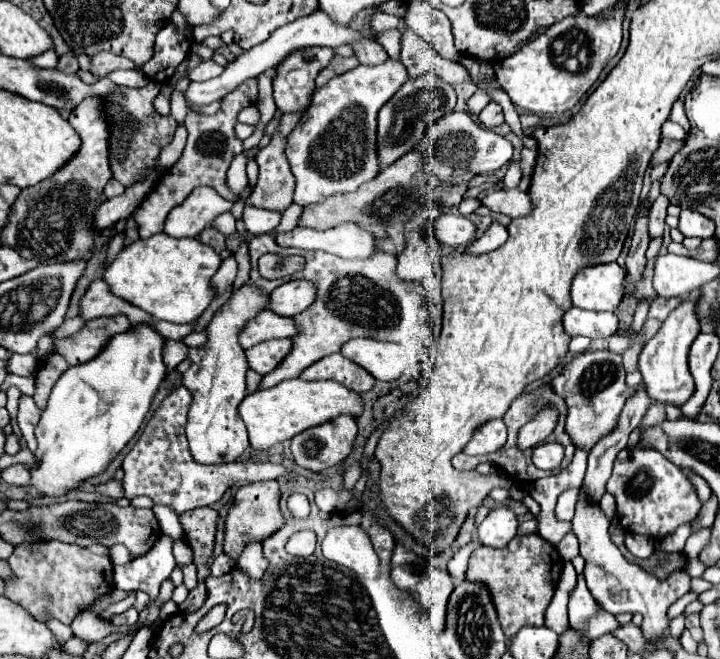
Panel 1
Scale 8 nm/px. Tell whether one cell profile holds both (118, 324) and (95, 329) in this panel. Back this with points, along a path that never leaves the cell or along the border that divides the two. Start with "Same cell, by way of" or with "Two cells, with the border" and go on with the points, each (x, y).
Same cell, by way of (107, 333)

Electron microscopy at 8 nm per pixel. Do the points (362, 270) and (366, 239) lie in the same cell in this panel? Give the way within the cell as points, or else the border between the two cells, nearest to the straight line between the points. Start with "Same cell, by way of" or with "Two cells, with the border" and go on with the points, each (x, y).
Two cells, with the border (285, 248), (297, 248), (302, 250), (313, 251), (321, 250), (336, 255), (337, 257), (350, 260), (367, 260), (370, 259), (378, 250), (380, 250)

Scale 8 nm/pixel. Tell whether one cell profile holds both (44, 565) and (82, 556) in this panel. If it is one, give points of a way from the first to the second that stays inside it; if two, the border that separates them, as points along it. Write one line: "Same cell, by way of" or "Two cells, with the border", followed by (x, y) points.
Same cell, by way of (54, 573)

